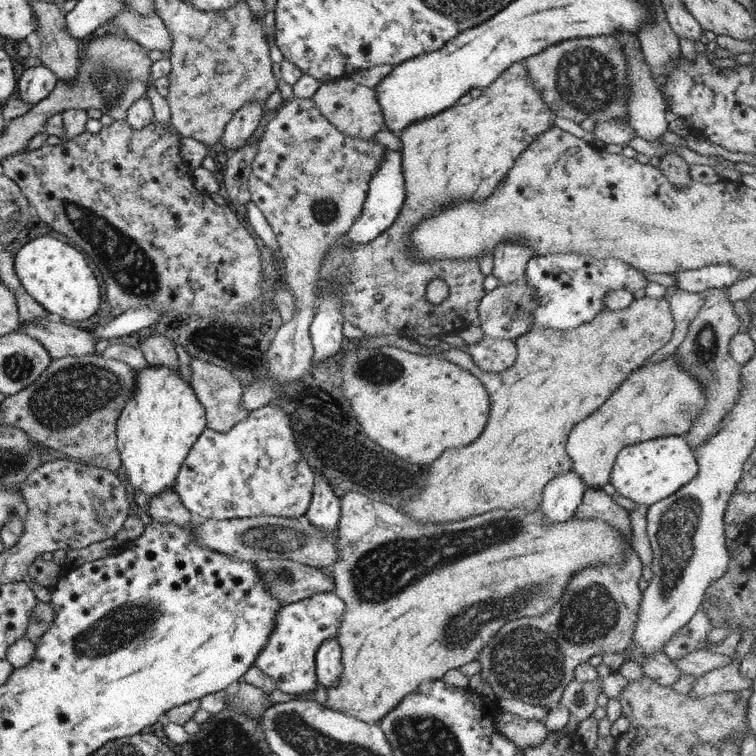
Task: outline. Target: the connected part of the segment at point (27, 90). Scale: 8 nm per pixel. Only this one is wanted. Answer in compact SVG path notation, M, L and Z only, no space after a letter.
M46 65L19 70L18 74L16 96L32 106L45 100L58 84L56 74Z

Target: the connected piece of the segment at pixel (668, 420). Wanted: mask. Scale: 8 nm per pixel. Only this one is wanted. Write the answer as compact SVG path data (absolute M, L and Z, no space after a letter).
M676 354L662 362L645 362L625 378L616 390L588 418L576 424L568 436L566 452L572 468L589 488L602 489L609 482L618 452L647 440L685 437L706 406L702 384L692 378L676 360Z

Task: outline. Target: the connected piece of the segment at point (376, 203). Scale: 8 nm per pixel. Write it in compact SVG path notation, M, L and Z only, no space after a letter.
M386 148L378 170L372 174L368 184L368 192L363 204L362 214L360 218L352 224L352 228L345 234L346 242L344 248L350 248L352 244L368 244L372 242L381 232L388 230L400 209L402 208L405 200L405 180L403 176L402 155L401 151L394 151Z

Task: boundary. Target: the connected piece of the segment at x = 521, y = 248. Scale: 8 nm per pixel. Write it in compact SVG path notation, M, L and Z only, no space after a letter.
M500 242L495 246L493 254L492 274L500 286L523 279L528 261L536 256L520 242Z

